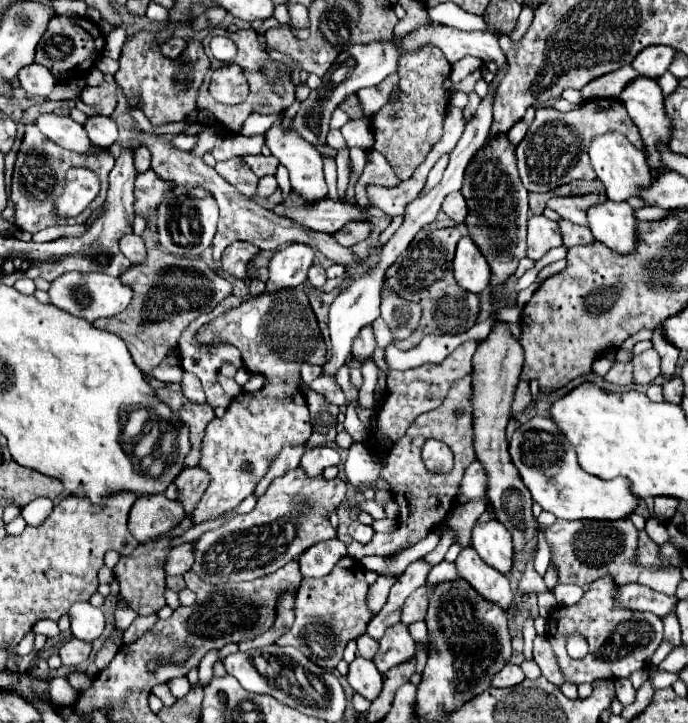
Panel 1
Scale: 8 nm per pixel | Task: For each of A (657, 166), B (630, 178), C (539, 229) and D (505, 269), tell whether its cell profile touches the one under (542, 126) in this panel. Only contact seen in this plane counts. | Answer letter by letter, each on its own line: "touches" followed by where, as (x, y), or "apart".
A: touches (632, 120)
B: touches (604, 134)
C: apart
D: touches (518, 172)

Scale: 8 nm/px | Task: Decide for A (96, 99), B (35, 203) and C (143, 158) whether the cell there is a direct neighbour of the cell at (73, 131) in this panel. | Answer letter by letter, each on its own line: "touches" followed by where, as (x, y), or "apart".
A: apart
B: touches (59, 144)
C: apart

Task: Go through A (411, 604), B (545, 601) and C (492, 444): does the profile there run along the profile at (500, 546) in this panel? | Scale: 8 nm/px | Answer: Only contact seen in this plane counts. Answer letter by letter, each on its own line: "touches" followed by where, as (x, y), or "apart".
A: apart
B: apart
C: touches (509, 532)

